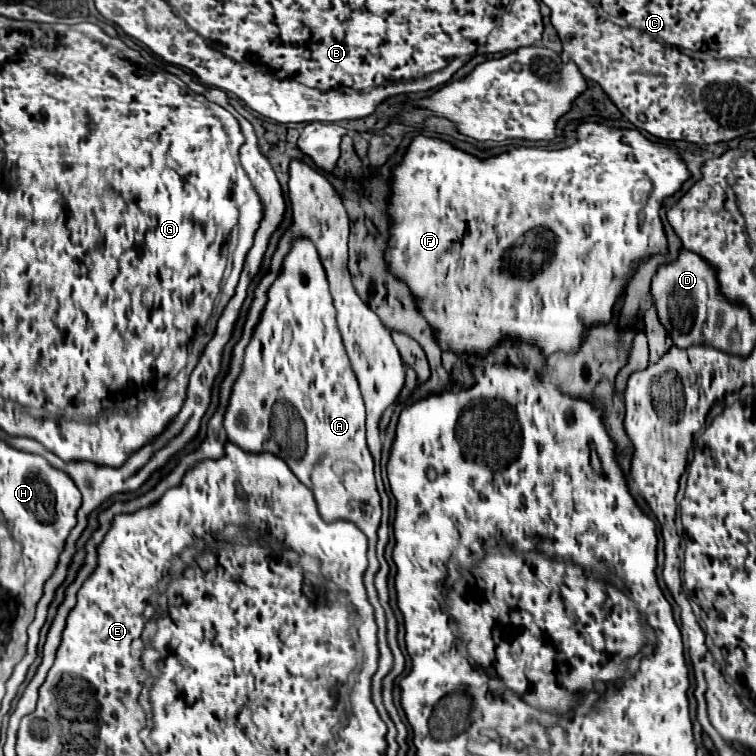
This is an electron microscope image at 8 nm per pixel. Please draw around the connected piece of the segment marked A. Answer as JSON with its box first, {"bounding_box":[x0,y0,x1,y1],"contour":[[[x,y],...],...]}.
{"bounding_box":[223,236,393,708],"contour":[[[305,236],[295,238],[291,242],[291,250],[285,254],[281,270],[279,270],[275,282],[271,284],[271,288],[267,290],[267,302],[265,302],[263,312],[259,316],[259,324],[255,326],[255,332],[251,334],[251,344],[247,344],[247,352],[243,354],[243,372],[233,382],[229,404],[227,404],[227,410],[225,410],[225,420],[223,420],[223,428],[227,432],[229,442],[237,444],[239,448],[243,448],[247,452],[273,452],[273,454],[277,454],[277,442],[273,442],[271,432],[269,432],[269,416],[271,416],[271,408],[277,400],[291,402],[305,422],[307,450],[305,450],[303,458],[299,458],[299,460],[295,460],[291,456],[285,456],[285,458],[291,460],[289,462],[291,470],[315,494],[319,514],[323,516],[323,520],[325,522],[333,522],[337,518],[353,520],[351,516],[355,512],[341,512],[341,508],[345,504],[351,504],[351,502],[361,502],[361,504],[371,506],[371,508],[367,508],[365,518],[357,518],[357,514],[355,514],[353,522],[369,538],[369,554],[367,554],[369,556],[369,568],[365,572],[365,588],[368,600],[373,604],[376,623],[379,626],[377,636],[379,636],[381,656],[379,656],[379,668],[377,668],[377,672],[373,676],[373,682],[371,682],[373,684],[373,700],[375,700],[375,706],[379,708],[383,704],[383,698],[381,698],[383,684],[381,682],[393,668],[393,654],[391,654],[389,644],[387,644],[385,610],[379,602],[377,588],[375,588],[375,574],[379,572],[379,560],[375,556],[375,546],[377,546],[377,528],[379,528],[379,522],[381,522],[381,498],[379,498],[375,476],[373,476],[373,456],[371,456],[371,452],[367,448],[367,442],[365,442],[363,398],[361,398],[361,392],[359,392],[359,386],[357,386],[357,378],[351,370],[349,358],[345,354],[341,334],[339,334],[337,324],[335,324],[335,308],[333,308],[333,300],[331,300],[331,294],[329,294],[329,288],[327,288],[327,278],[325,278],[323,266],[319,262],[319,254],[317,254],[315,246],[311,244],[311,240],[307,240]]]}

